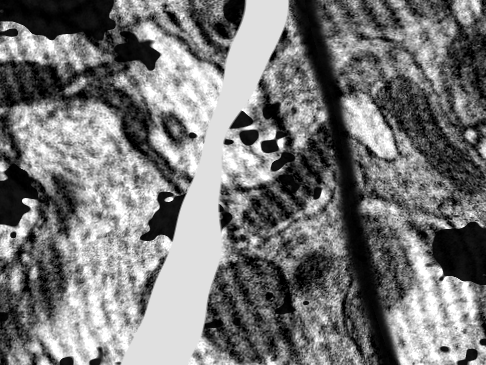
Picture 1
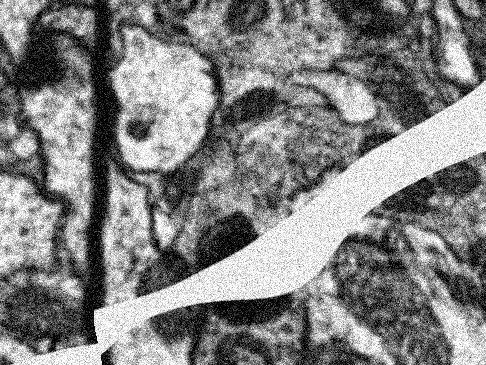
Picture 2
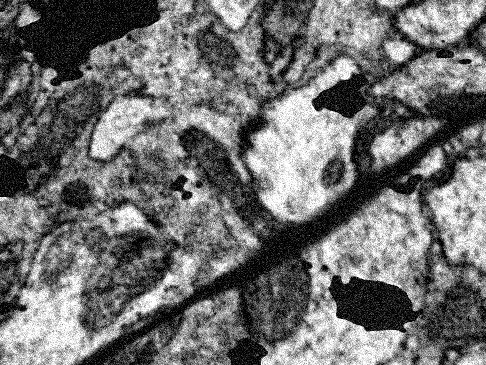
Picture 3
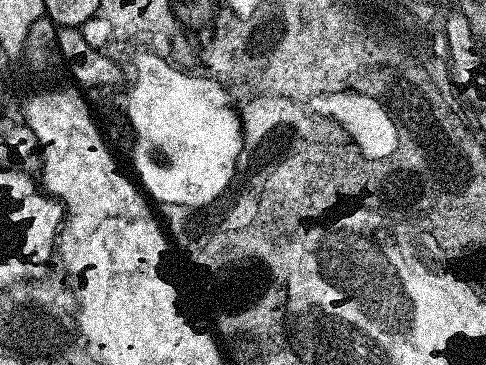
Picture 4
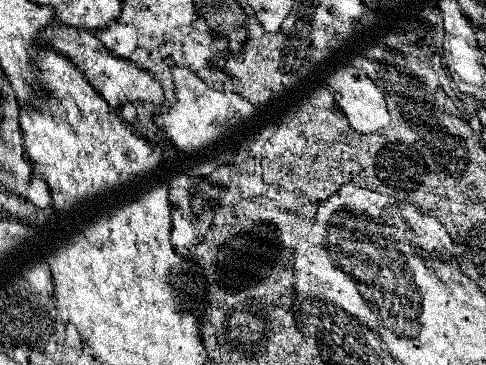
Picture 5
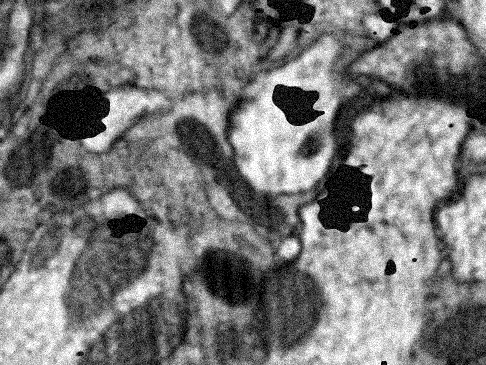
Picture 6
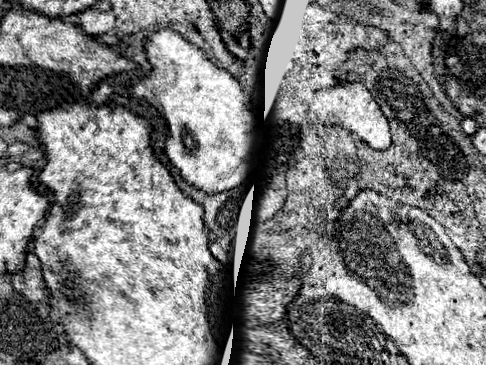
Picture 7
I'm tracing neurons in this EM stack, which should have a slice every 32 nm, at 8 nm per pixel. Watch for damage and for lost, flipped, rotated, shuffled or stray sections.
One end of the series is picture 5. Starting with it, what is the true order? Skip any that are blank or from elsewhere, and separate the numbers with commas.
5, 2, 4, 6, 3, 7, 1

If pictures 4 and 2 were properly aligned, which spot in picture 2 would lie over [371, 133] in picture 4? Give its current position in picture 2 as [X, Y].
[352, 102]

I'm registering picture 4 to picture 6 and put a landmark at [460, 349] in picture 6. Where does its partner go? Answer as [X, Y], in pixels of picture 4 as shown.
[36, 344]

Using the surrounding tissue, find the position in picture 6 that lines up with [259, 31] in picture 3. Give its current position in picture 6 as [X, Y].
[248, 15]

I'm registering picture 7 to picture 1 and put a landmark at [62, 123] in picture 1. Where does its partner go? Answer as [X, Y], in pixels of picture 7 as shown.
[96, 135]

